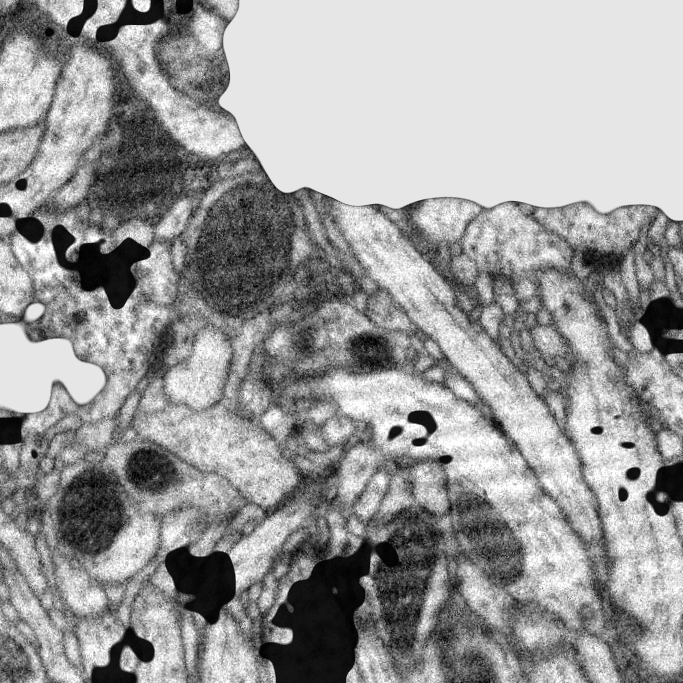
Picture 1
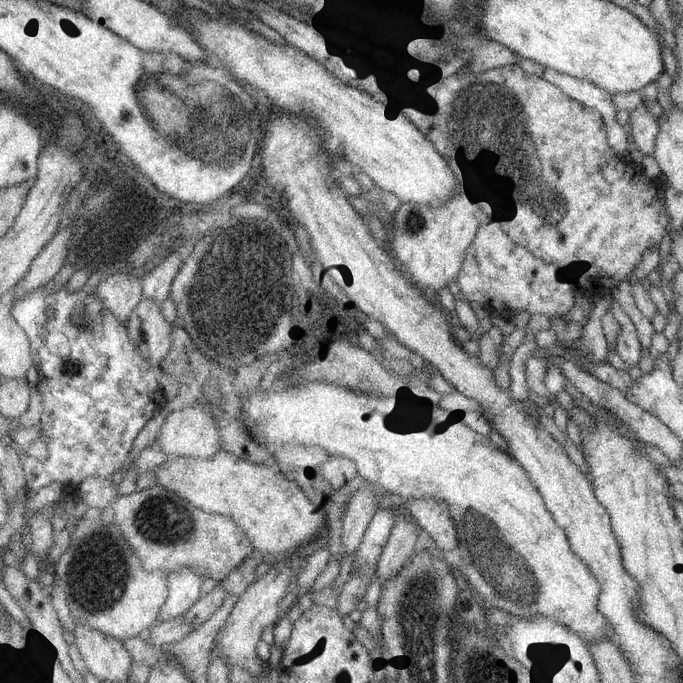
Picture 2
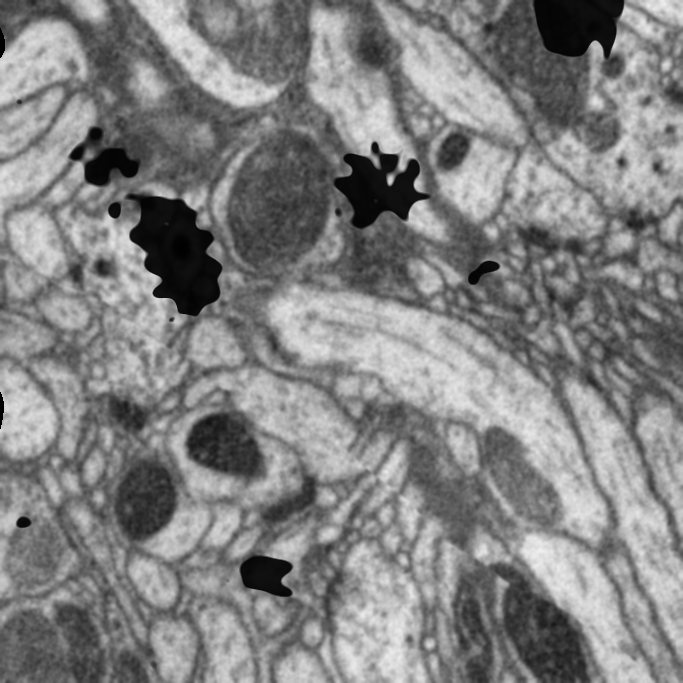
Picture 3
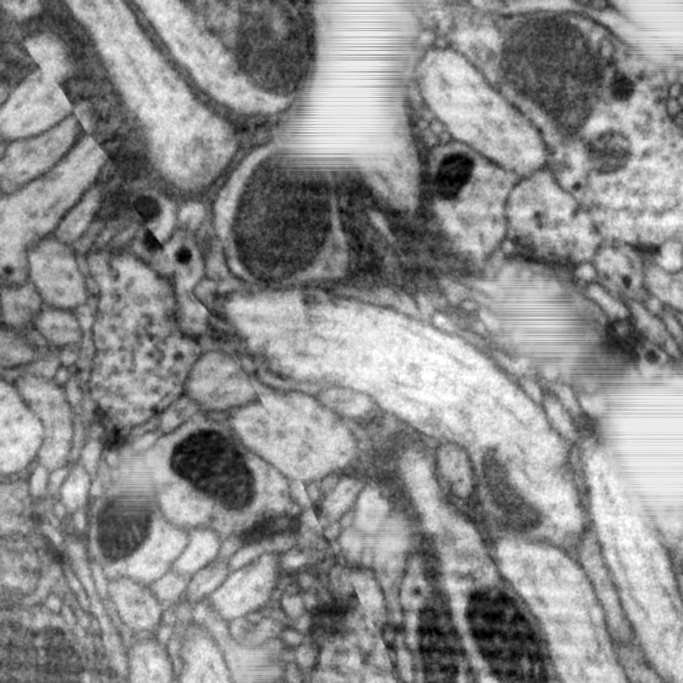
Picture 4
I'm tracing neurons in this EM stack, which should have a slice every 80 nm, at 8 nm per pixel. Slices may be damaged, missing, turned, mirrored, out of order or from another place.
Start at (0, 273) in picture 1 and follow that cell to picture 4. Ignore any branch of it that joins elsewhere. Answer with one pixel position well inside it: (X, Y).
(53, 264)

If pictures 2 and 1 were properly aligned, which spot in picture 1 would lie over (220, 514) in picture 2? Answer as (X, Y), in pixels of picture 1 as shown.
(212, 470)

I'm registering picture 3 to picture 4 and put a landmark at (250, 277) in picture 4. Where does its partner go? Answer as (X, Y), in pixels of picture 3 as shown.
(250, 268)

